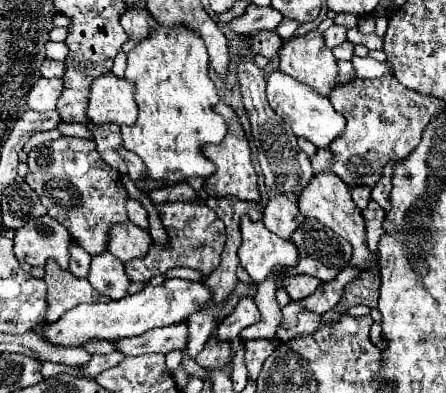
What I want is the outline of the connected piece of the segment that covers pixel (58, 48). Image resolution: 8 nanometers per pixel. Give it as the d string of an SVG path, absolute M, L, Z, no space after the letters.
M49 41L45 45L45 49L47 49L47 59L63 61L67 57L67 45L65 43L53 43L53 41Z

